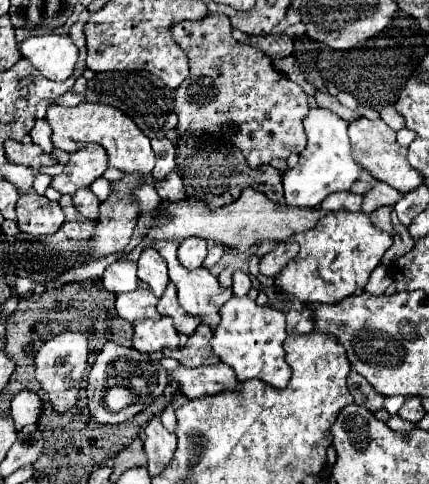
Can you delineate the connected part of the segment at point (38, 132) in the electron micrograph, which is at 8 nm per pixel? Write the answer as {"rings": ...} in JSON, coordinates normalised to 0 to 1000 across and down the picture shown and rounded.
{"rings":[[[84,248],[84,260],[75,264],[70,281],[75,281],[75,293],[89,298],[98,310],[107,310],[107,314],[126,310],[126,302],[117,293],[117,260],[107,248]]]}

